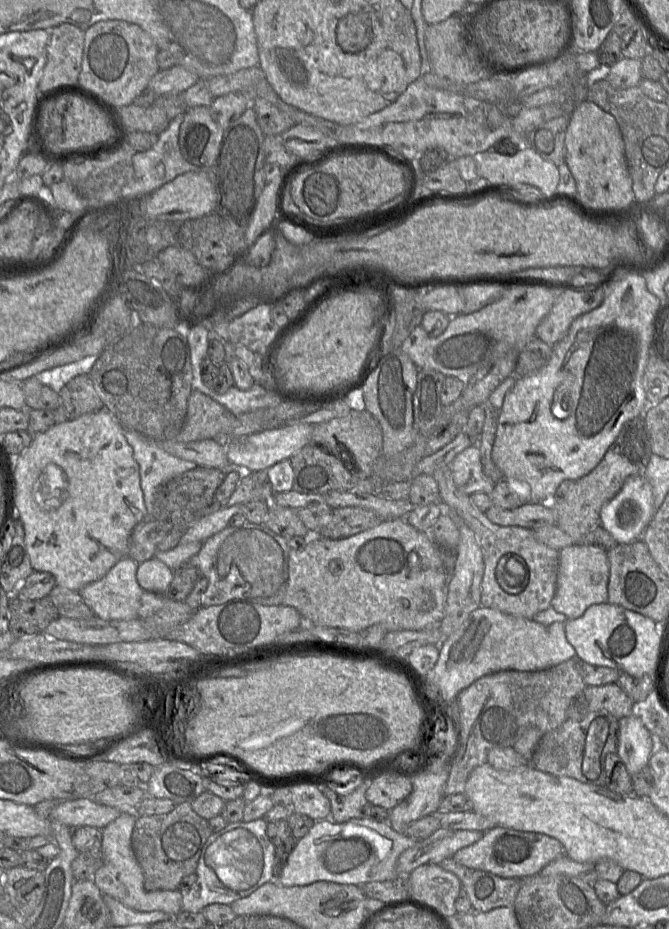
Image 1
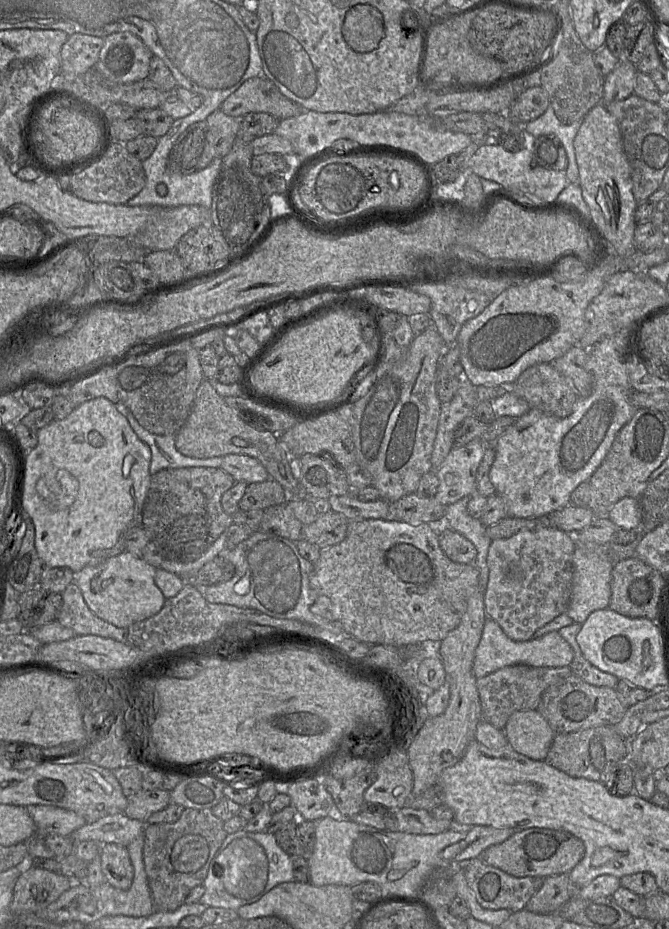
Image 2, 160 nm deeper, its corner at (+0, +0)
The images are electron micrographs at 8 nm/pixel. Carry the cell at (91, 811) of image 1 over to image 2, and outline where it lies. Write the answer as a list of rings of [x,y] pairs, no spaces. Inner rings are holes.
[[[29,805],[26,808],[39,836],[69,836],[87,823],[74,811],[51,805]]]

